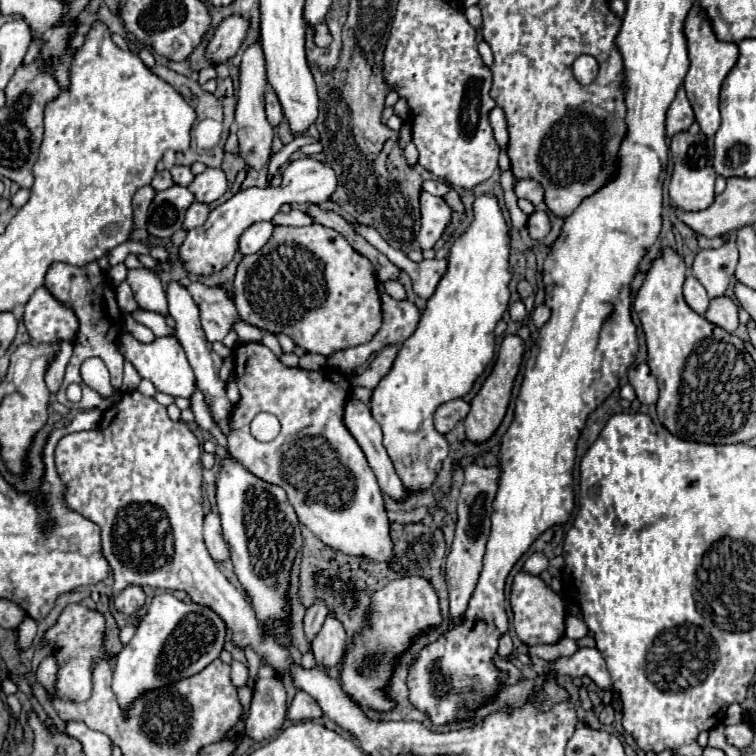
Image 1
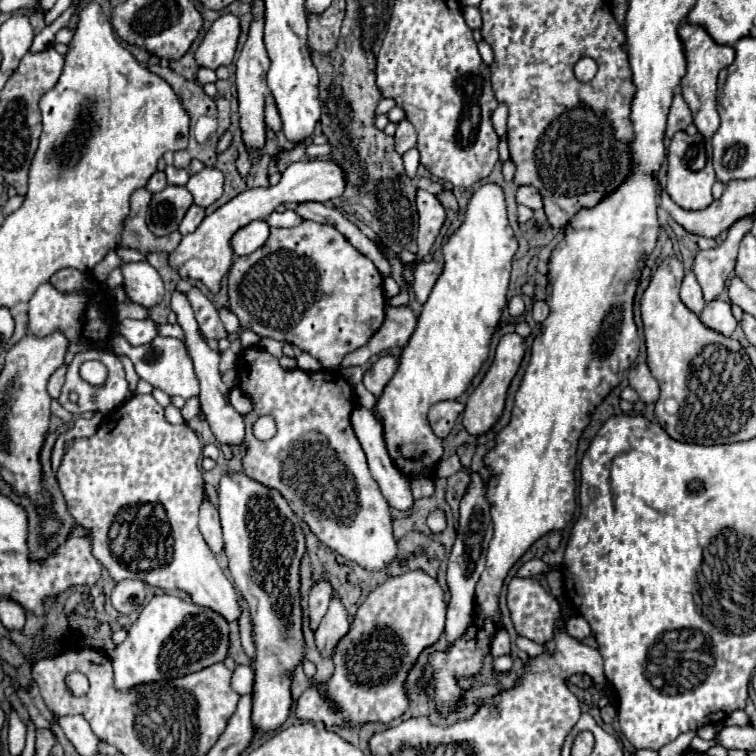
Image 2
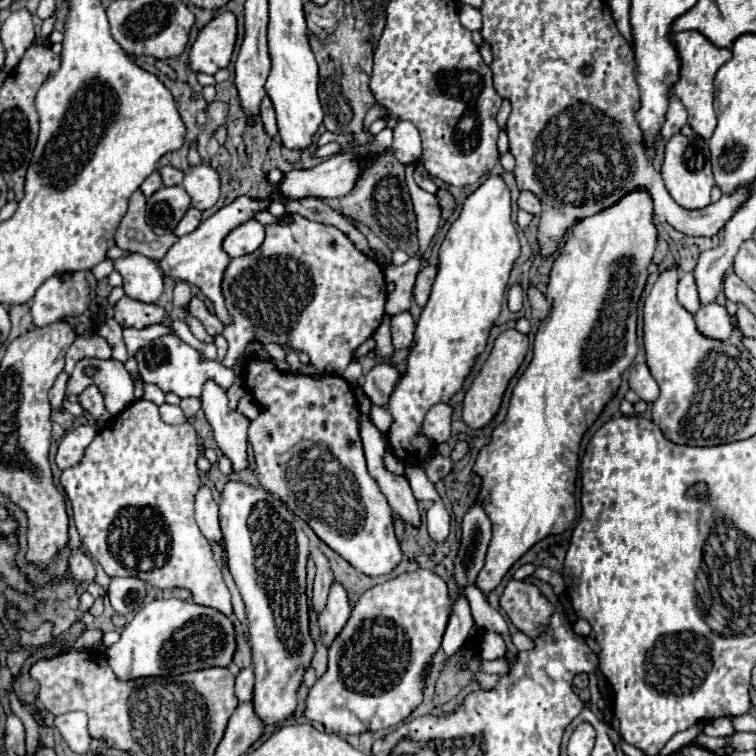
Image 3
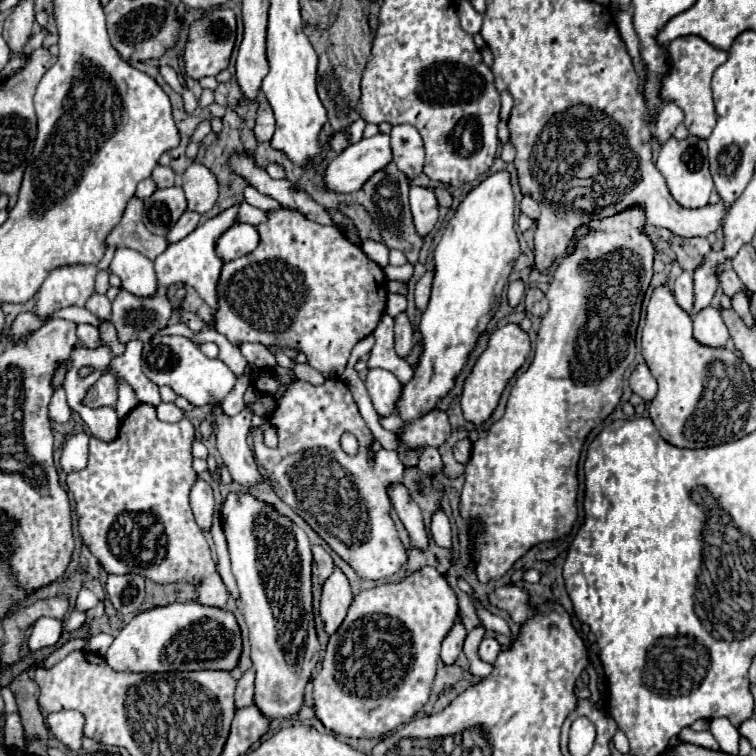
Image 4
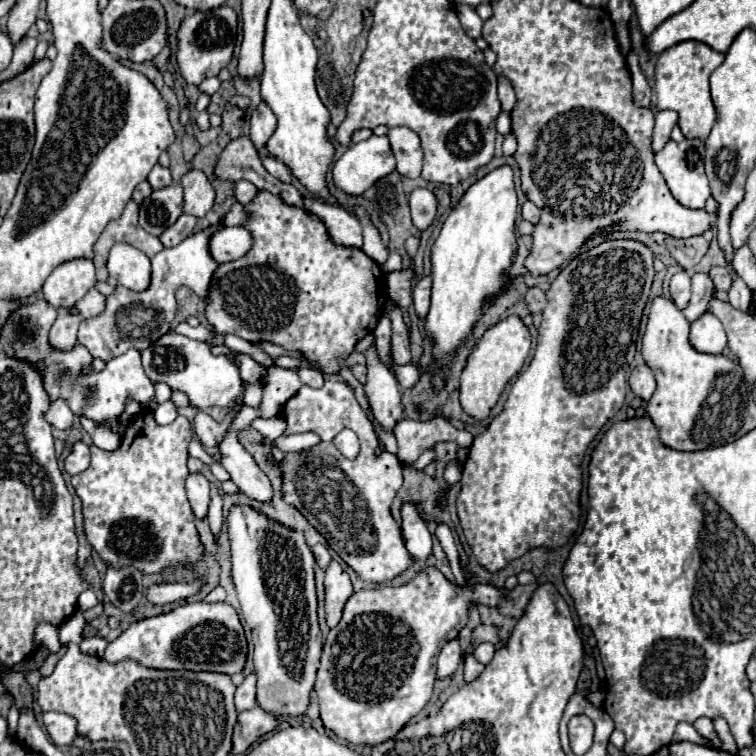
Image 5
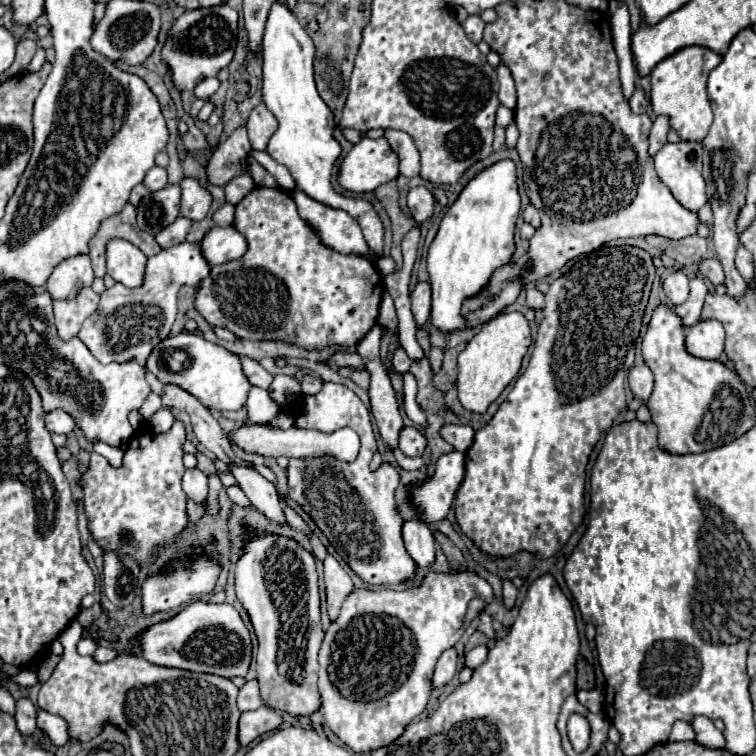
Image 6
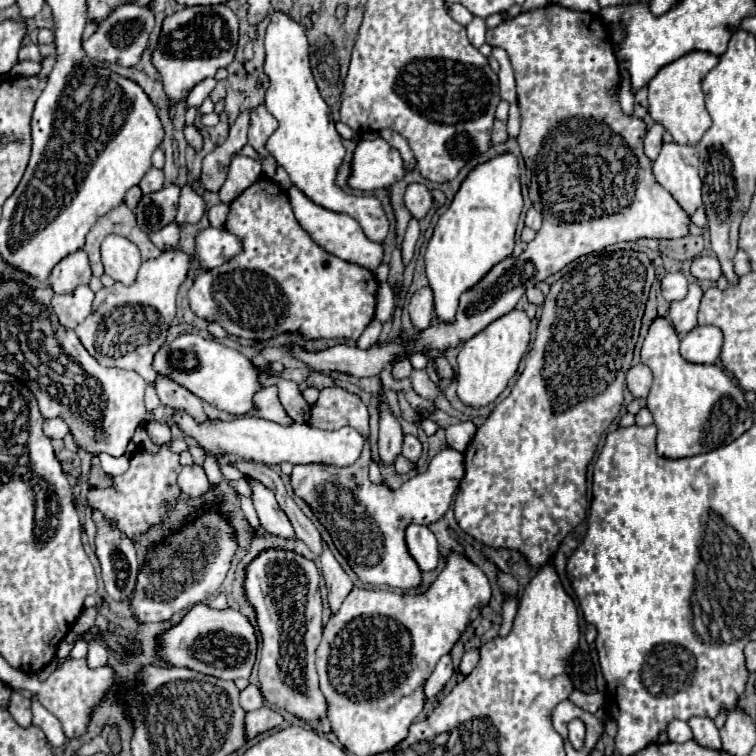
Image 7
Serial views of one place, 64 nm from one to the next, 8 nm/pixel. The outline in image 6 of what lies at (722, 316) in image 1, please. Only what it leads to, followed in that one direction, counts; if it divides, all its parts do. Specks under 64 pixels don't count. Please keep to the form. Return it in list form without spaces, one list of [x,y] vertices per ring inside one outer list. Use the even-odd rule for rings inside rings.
[[[700,320],[686,332],[686,348],[694,356],[716,360],[724,352],[724,328],[718,320]]]

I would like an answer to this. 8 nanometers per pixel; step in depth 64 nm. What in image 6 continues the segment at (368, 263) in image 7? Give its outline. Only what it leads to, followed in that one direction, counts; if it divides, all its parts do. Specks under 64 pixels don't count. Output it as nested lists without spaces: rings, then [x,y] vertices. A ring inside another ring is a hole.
[[[294,188],[294,202],[300,208],[300,216],[304,216],[304,220],[308,220],[308,224],[316,228],[320,240],[328,248],[344,254],[350,254],[350,252],[360,254],[370,258],[372,262],[376,260],[370,256],[362,230],[350,214],[338,208],[330,208],[322,202],[316,202],[298,188]]]

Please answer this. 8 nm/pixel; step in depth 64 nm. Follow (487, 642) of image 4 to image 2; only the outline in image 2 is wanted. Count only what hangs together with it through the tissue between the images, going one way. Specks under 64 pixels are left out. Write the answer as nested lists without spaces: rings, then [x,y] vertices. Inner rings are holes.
[[[500,628],[500,632],[496,632],[496,636],[492,638],[492,648],[490,648],[492,656],[504,656],[510,654],[510,636],[504,628]]]

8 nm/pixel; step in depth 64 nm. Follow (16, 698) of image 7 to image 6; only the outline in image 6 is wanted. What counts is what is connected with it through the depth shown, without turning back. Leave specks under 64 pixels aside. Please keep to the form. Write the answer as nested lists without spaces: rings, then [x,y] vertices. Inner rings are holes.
[[[30,698],[16,700],[16,726],[18,726],[20,734],[24,734],[24,736],[34,736],[38,732],[36,708],[30,702]]]

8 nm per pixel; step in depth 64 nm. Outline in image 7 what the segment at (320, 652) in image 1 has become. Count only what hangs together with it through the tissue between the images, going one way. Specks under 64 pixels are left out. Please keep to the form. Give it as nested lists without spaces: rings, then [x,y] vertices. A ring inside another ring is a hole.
[[[324,544],[324,554],[320,556],[322,562],[322,576],[326,580],[326,588],[328,588],[328,602],[330,602],[330,610],[332,614],[336,614],[344,602],[344,598],[350,594],[352,590],[352,580],[350,576],[344,572],[344,568],[336,562],[336,558],[332,556],[332,552],[326,548]]]

